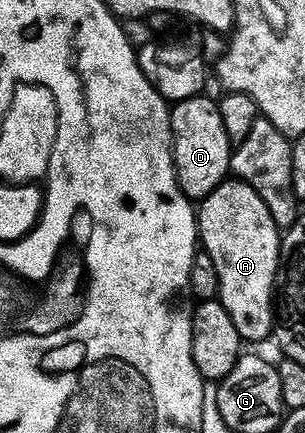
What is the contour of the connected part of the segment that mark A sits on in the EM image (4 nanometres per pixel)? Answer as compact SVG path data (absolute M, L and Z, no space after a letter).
M226 178L196 205L195 211L200 247L215 262L215 274L219 274L217 295L231 314L235 330L245 342L270 339L275 332L275 285L282 238L271 210L247 182Z

